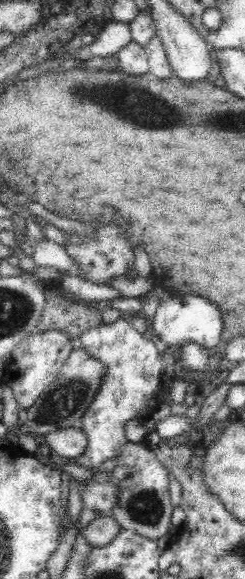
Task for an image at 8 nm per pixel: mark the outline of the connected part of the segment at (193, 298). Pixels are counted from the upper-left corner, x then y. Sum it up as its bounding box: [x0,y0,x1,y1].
[152,295,223,352]

